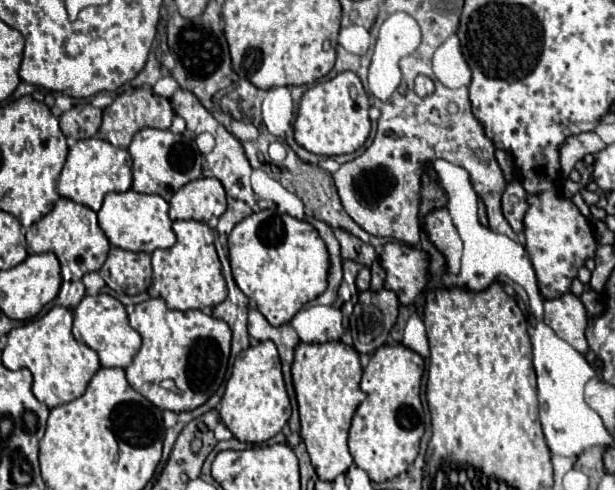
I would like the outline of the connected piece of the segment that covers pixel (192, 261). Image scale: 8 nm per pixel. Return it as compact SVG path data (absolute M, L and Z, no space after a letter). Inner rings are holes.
M176 220L172 230L176 234L176 244L168 250L156 250L152 254L152 285L150 286L158 292L160 298L164 298L164 302L172 310L214 308L228 294L222 276L222 264L214 248L214 230L208 224L194 222L194 220L188 222Z

